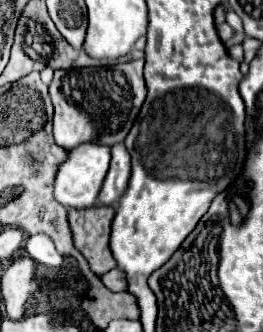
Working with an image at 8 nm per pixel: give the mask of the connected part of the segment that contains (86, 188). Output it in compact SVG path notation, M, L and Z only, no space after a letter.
M85 142L73 150L67 152L67 158L59 164L55 174L55 186L53 196L57 202L61 202L67 208L89 208L97 204L97 194L101 190L103 178L109 170L109 146L97 144L97 142Z

